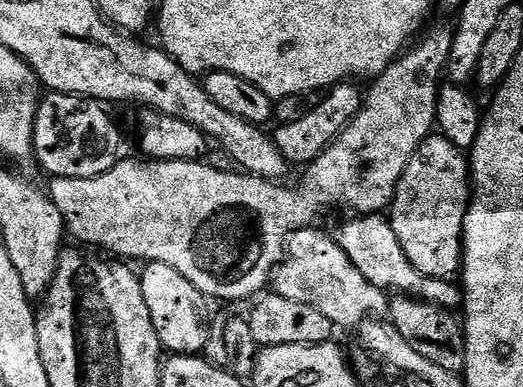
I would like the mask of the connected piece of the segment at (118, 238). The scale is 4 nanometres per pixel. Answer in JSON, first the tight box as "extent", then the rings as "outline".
{"extent":[46,25,453,301],"outline":[[[436,25],[416,46],[413,44],[407,52],[397,57],[391,65],[388,65],[386,71],[382,71],[380,76],[369,84],[372,86],[366,89],[366,92],[363,94],[362,104],[355,119],[338,134],[331,147],[317,161],[312,162],[311,165],[303,170],[304,178],[297,185],[267,181],[261,177],[256,177],[253,173],[245,173],[243,171],[216,169],[211,163],[205,163],[203,160],[153,161],[151,159],[139,159],[140,161],[127,161],[127,159],[121,159],[117,161],[116,166],[110,171],[90,179],[53,177],[47,182],[49,185],[46,185],[46,192],[54,203],[54,207],[58,207],[58,211],[62,215],[65,230],[71,236],[73,233],[78,240],[85,241],[88,245],[98,245],[102,249],[113,249],[117,253],[113,253],[117,258],[127,259],[132,263],[136,263],[136,260],[152,261],[151,264],[153,266],[165,265],[166,267],[174,267],[174,271],[178,271],[178,275],[186,275],[186,279],[190,279],[190,283],[194,283],[194,287],[198,287],[198,291],[202,291],[204,296],[209,299],[217,297],[220,301],[240,301],[243,297],[248,297],[247,299],[255,298],[265,288],[263,285],[266,284],[267,286],[273,280],[273,273],[276,272],[277,266],[285,258],[285,248],[291,234],[299,229],[315,226],[318,222],[316,220],[327,209],[332,209],[337,205],[340,209],[356,209],[352,211],[360,215],[367,215],[370,213],[380,213],[391,206],[392,197],[396,194],[396,188],[398,187],[398,179],[402,179],[402,171],[406,171],[406,163],[410,163],[410,155],[414,155],[414,151],[418,151],[420,144],[424,142],[425,137],[433,132],[436,125],[436,103],[442,78],[445,76],[448,67],[448,56],[452,50],[452,34],[453,30],[449,26],[447,29],[444,25]]]}

